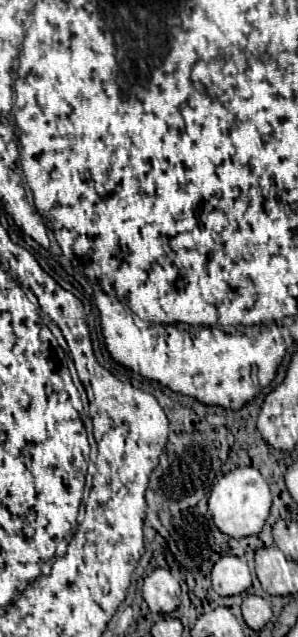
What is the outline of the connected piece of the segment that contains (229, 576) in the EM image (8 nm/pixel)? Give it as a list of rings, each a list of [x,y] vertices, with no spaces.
[[[236,555],[220,557],[212,569],[212,589],[218,595],[240,595],[252,585],[248,565]]]

